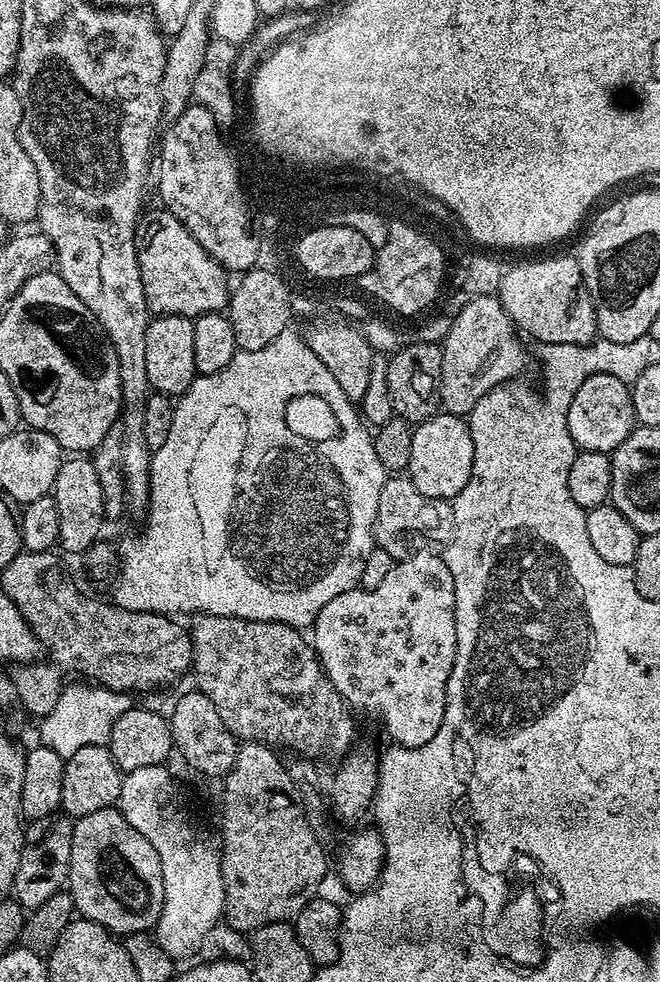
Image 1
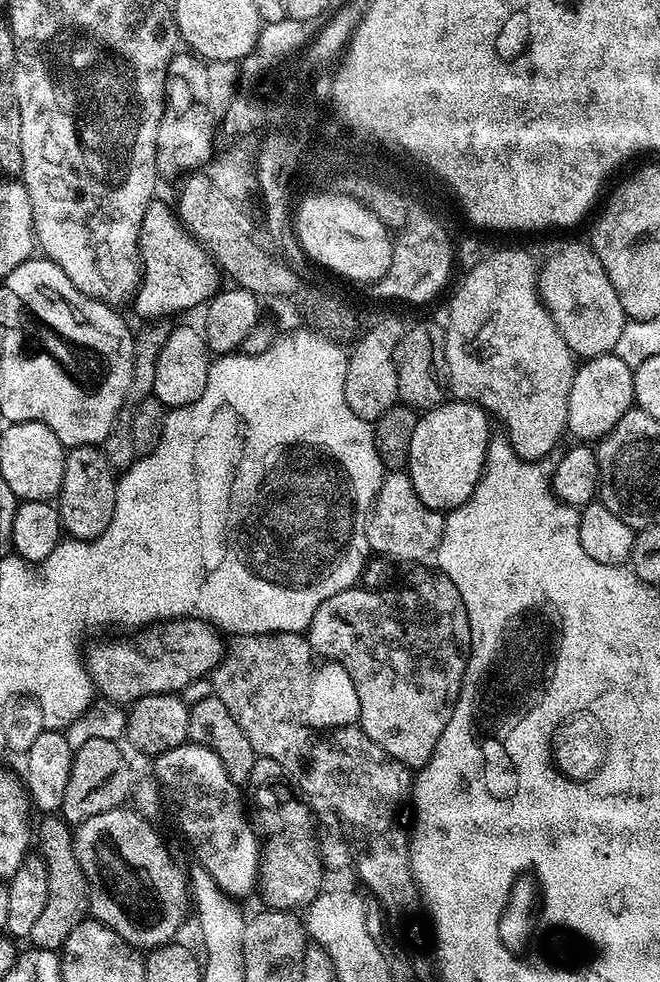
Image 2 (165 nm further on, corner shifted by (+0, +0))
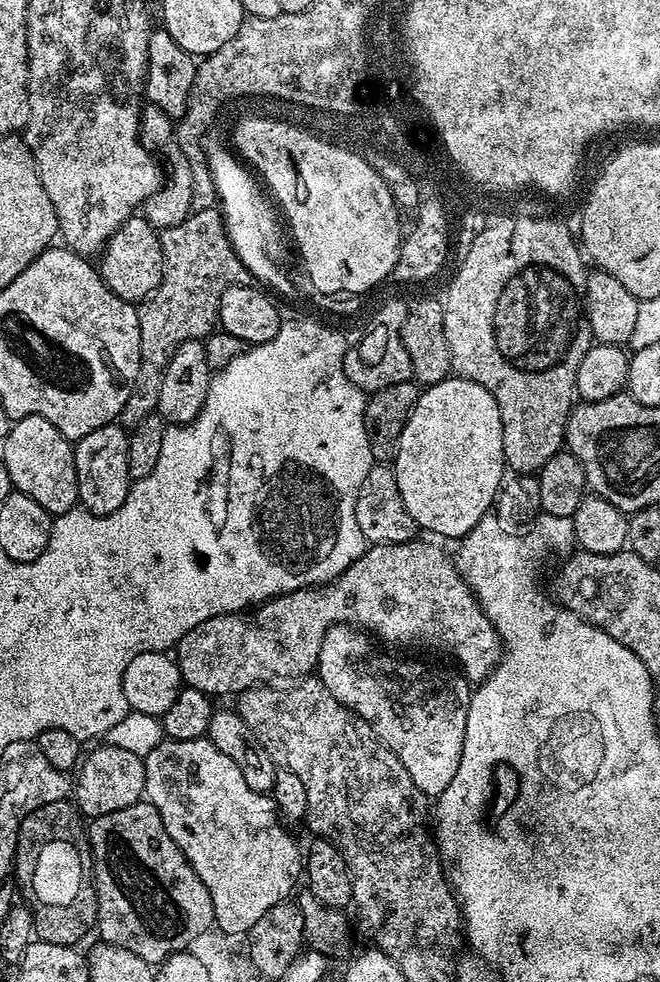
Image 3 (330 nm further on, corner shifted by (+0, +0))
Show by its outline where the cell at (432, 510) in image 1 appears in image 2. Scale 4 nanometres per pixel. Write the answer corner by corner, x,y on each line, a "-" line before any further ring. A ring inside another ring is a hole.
385,471
381,488
372,511
368,513
366,538
369,549
380,556
393,556
396,560
424,560
433,555
444,543
445,513
428,508
418,494
414,494
414,482
407,471

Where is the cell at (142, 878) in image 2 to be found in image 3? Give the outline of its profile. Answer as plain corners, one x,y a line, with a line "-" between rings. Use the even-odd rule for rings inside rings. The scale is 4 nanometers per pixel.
141,802
126,806
126,810
114,810
114,814
102,814
87,825
86,831
96,886
95,931
100,932
103,943
122,946
122,950
130,950
130,954
138,954
138,958
156,966
170,954
187,950
198,934
213,927
210,894
190,862
186,862
182,850
166,834
154,805

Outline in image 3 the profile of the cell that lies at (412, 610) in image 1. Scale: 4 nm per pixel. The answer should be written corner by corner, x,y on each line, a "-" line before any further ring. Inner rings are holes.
333,624
322,638
318,654
318,678
334,694
340,704
355,712
359,719
372,727
372,733
385,744
406,766
406,774
414,778
414,786
429,798
438,798
450,786
450,778
458,770
462,746
466,738
466,714
474,691
463,671
452,668
435,668
420,660
395,660
388,652
376,649
377,641
369,633
350,624

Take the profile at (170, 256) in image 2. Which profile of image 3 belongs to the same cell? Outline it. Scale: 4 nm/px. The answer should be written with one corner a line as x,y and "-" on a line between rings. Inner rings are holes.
134,214
114,233
104,246
98,260
98,271
104,285
118,298
129,302
143,302
155,292
164,269
157,229
143,215

